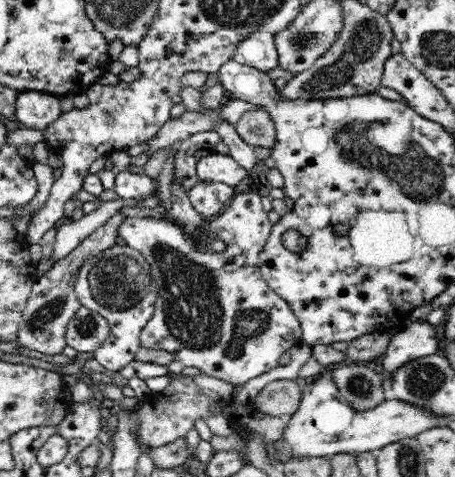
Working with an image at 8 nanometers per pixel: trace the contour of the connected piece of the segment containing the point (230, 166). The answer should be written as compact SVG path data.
M217 152L200 157L196 170L199 181L207 184L220 182L235 187L247 176L247 171L229 154Z

